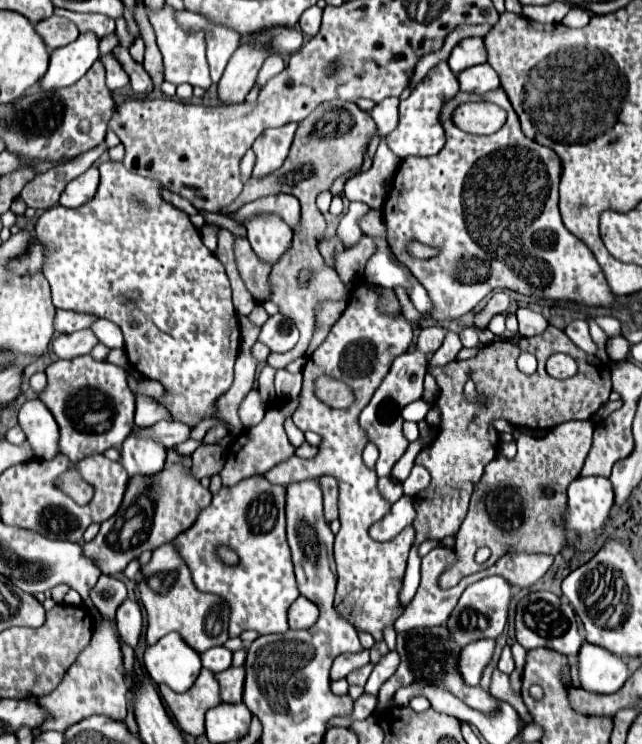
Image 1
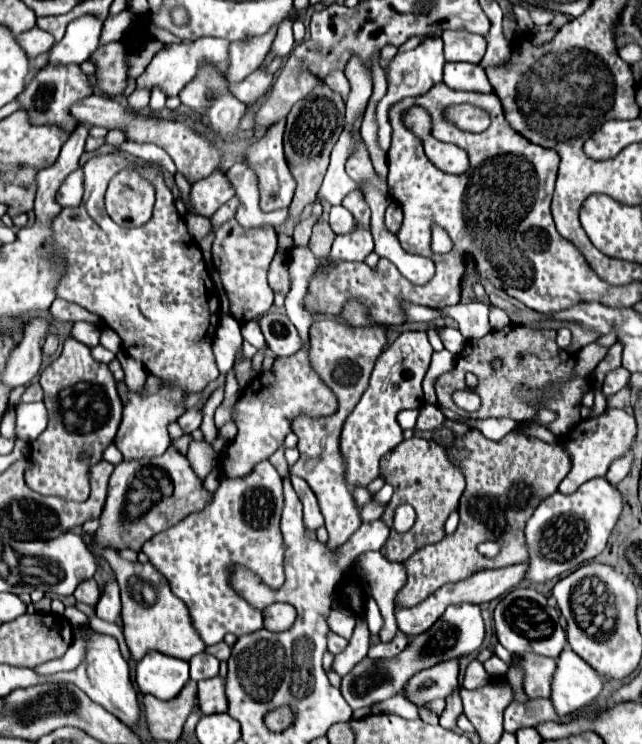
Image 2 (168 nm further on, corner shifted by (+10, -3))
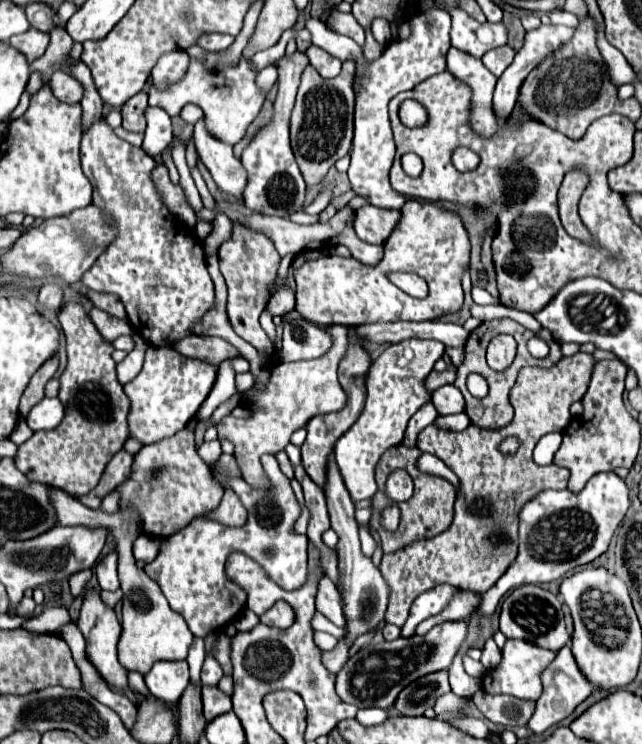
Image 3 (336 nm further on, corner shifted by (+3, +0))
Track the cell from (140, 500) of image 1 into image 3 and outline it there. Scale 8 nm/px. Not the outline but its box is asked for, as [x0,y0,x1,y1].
[117,427,223,537]

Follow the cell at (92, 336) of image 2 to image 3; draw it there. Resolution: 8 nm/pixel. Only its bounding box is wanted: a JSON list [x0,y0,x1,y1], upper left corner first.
[91,307,133,341]

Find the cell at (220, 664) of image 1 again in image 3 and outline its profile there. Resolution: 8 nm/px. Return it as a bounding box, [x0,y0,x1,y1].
[201,657,223,687]

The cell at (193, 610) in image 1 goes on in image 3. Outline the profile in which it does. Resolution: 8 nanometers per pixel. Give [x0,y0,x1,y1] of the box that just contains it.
[49,489,193,675]

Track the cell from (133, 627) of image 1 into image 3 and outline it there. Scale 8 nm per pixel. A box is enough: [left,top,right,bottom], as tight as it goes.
[95,551,119,591]

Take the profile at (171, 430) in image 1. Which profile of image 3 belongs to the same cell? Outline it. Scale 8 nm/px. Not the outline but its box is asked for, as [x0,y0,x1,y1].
[199,359,237,419]

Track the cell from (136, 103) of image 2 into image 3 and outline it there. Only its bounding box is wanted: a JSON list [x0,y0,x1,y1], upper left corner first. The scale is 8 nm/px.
[121,91,147,133]

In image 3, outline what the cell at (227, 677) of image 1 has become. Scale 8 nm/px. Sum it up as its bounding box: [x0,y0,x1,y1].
[203,687,231,721]

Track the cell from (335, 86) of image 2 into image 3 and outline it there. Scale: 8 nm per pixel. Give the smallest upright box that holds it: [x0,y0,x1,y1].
[305,45,341,79]

